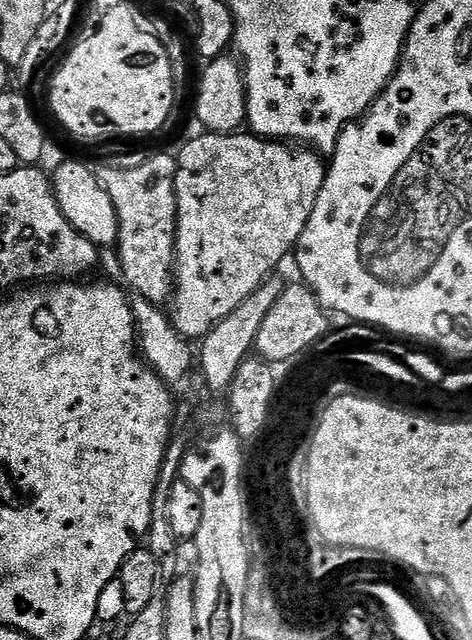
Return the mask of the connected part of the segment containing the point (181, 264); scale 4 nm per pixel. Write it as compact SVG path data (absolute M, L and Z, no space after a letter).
M205 131L204 136L196 136L193 140L188 140L184 144L184 149L178 152L176 161L176 205L178 214L176 215L176 266L174 269L174 291L170 297L170 319L178 334L189 342L199 341L208 335L216 324L222 322L246 298L264 284L265 280L273 275L272 272L284 259L289 259L290 253L295 249L296 243L302 238L302 230L306 230L306 222L310 222L310 214L318 202L318 194L324 185L324 173L326 164L315 151L304 146L293 146L288 142L279 140L265 140L263 136L255 134L221 134L219 132Z

